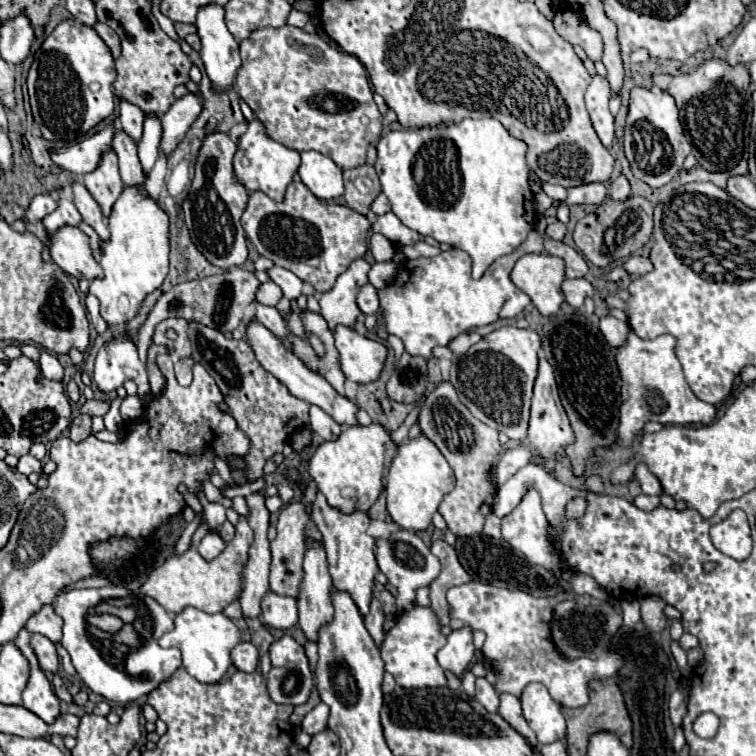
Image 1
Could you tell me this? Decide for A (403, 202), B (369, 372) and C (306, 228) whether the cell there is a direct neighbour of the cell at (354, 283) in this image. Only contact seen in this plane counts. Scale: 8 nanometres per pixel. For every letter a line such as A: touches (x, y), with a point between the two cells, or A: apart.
A: apart
B: touches (340, 325)
C: touches (339, 275)

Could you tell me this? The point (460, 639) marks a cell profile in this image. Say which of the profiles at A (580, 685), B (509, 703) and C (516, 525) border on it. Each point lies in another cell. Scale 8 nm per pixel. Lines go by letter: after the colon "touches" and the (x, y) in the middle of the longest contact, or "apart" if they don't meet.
A: touches (464, 627)
B: apart
C: apart

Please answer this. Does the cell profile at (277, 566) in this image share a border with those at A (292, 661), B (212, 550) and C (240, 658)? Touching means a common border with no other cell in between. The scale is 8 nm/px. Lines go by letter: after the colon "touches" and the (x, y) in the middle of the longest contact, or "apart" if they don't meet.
A: apart
B: apart
C: apart

